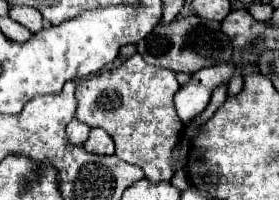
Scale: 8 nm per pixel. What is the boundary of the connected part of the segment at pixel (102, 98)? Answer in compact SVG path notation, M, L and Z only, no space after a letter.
M136 52L120 66L80 80L76 86L76 120L90 128L104 128L114 144L116 156L140 166L150 182L170 182L174 176L174 146L180 142L184 122L174 108L174 94L180 90L176 74L166 68L150 66Z

